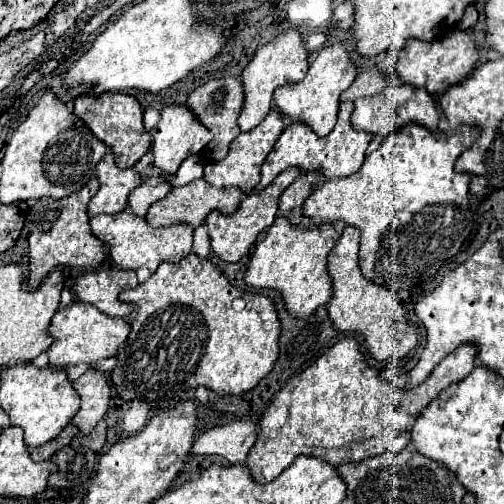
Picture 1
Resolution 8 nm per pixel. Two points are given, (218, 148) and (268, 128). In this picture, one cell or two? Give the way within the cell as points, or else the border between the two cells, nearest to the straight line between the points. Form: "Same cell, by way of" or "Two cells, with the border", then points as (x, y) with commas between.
Two cells, with the border (207, 163), (223, 160), (228, 155), (230, 144), (234, 141), (234, 138), (237, 138), (240, 135), (241, 131)

